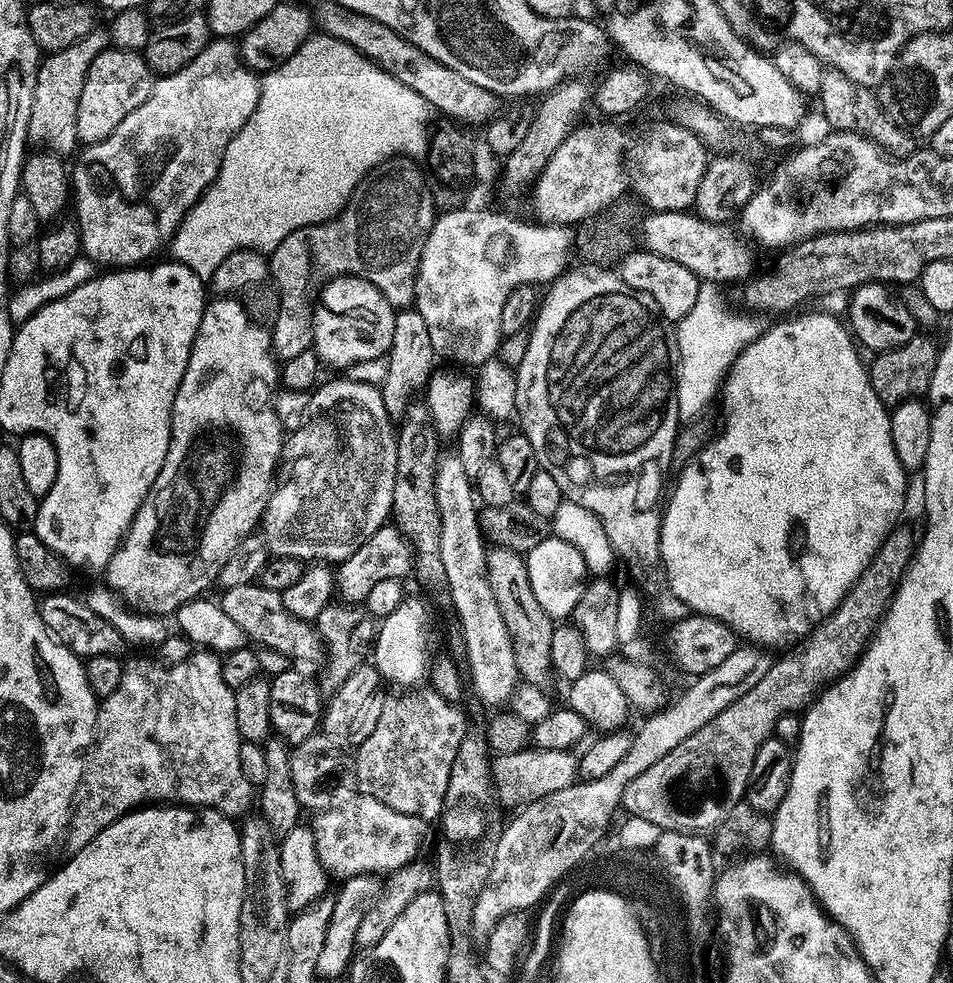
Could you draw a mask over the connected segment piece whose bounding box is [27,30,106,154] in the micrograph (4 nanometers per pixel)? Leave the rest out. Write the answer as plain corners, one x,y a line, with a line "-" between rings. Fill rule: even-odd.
94,30
78,42
66,46
57,52
47,53
40,61
34,86
34,102
30,106
28,137
38,145
47,146
57,153
75,153
78,148
76,138
76,114
78,98
82,98
82,82
86,82
86,70
90,62
106,47
106,36
103,31

